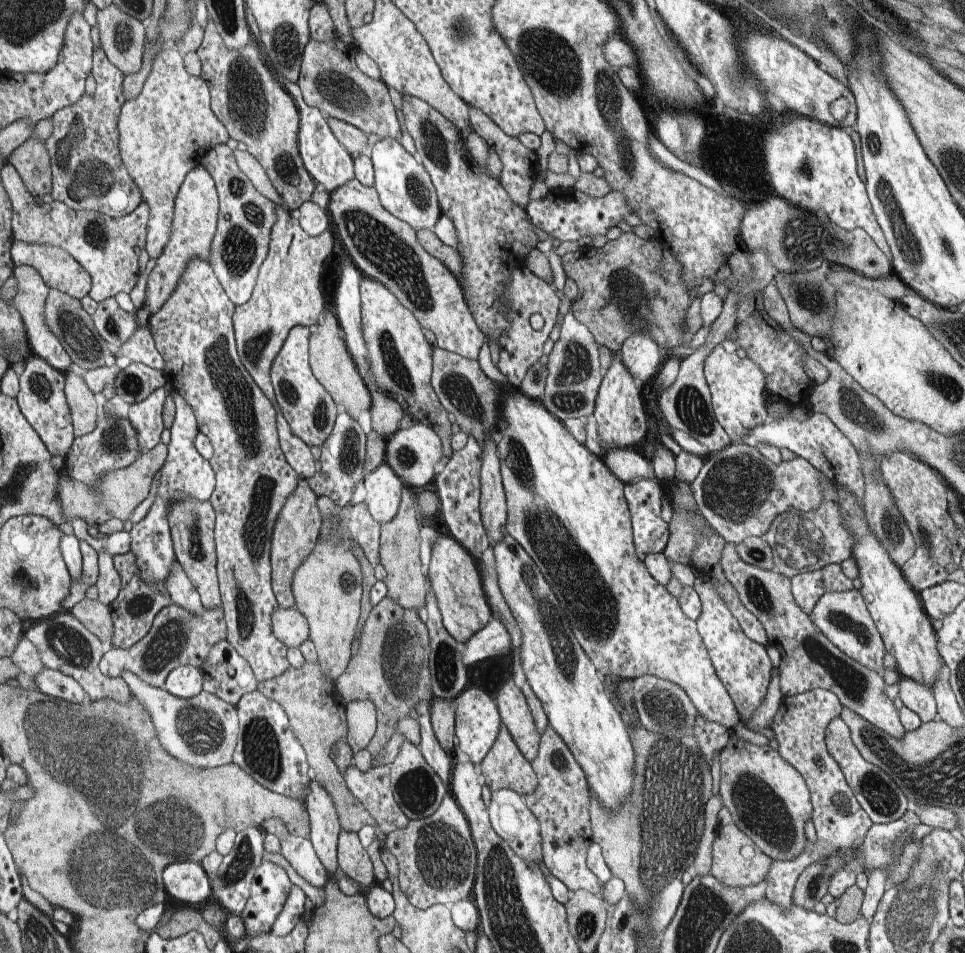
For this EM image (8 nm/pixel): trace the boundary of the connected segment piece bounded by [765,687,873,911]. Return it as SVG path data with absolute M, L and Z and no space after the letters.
M818 687L811 691L785 697L771 729L778 741L778 752L804 777L811 792L812 822L817 832L816 843L807 840L805 849L794 860L773 860L767 877L766 898L785 911L793 905L793 890L798 877L814 863L824 863L836 853L846 853L863 840L873 825L872 819L862 810L846 782L842 769L829 753L825 732L827 724L841 714L842 703L829 690Z

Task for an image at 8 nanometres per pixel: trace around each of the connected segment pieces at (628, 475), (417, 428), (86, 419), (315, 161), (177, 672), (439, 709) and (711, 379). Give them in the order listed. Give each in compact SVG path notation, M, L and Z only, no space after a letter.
M610 449L606 452L605 464L627 484L655 477L655 472L649 461L642 456L639 450Z
M415 423L411 428L399 429L386 439L384 463L389 464L406 486L420 490L434 480L434 466L440 462L443 442L439 434L429 425Z
M70 364L66 376L65 391L72 409L73 427L76 429L76 437L81 437L97 427L98 406L94 393L83 379L83 372L76 365Z
M284 78L282 80L282 84L286 85L288 94L293 97L298 112L300 112L300 132L298 132L297 141L301 159L314 180L324 184L324 188L331 194L355 177L355 168L352 168L352 160L355 158L346 150L346 146L338 142L336 135L332 132L332 128L328 124L328 118L331 116L327 115L326 112L322 112L322 109L306 104L297 82L290 79L284 80Z
M182 665L170 672L162 688L178 698L189 699L204 690L203 676L200 668Z
M434 699L430 704L431 723L442 748L456 753L456 712L452 712L448 700Z
M724 339L711 350L711 353L703 362L703 373L711 390L712 408L716 420L722 428L728 431L732 441L744 437L753 428L764 424L766 418L768 418L767 406L763 398L763 392L766 390L764 371L748 356L745 359L738 357L738 348L740 348L738 342Z

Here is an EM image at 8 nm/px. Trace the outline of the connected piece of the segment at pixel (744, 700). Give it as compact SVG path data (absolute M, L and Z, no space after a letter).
M704 577L695 580L696 592L701 597L701 615L697 620L697 629L705 641L709 655L712 657L714 668L718 676L724 681L729 695L733 697L733 703L738 708L740 720L748 721L761 707L766 693L769 691L769 684L773 678L773 661L771 660L768 648L750 640L744 629L738 622L737 617L730 612L730 609L723 601L721 594L715 591L713 584Z

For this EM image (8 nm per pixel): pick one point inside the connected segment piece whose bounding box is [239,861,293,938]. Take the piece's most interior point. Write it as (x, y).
(270, 886)

